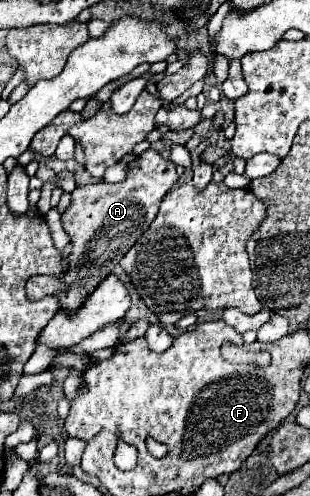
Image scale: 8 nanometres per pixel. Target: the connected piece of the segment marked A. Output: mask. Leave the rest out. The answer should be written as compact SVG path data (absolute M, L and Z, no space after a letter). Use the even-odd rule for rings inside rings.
M146 150L138 154L126 172L126 178L118 184L98 182L88 186L78 186L72 192L72 204L62 214L64 230L72 238L74 250L68 258L68 272L64 282L48 282L48 276L32 276L26 282L26 296L34 302L48 294L60 296L62 310L76 310L84 298L104 280L118 260L136 244L140 234L152 224L158 214L162 198L178 184L176 164L164 160L156 150Z

